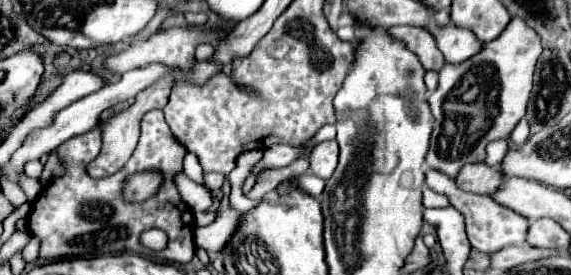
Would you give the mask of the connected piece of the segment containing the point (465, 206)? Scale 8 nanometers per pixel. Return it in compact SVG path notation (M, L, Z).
M427 170L425 172L425 182L431 190L445 194L449 198L449 202L465 216L465 226L467 226L467 236L473 248L483 250L483 252L497 252L499 248L505 246L519 246L525 242L527 236L527 228L529 228L529 220L523 218L521 214L499 206L491 196L483 196L483 194L473 194L473 192L463 192L455 186L455 180L449 178L447 174L441 174L439 170Z

